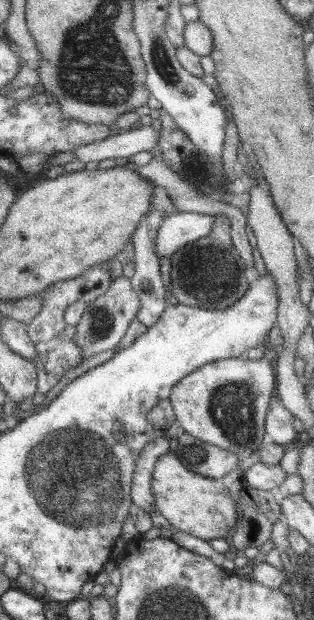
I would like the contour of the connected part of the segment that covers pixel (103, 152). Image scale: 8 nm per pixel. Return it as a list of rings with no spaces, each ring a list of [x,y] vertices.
[[[142,125],[127,131],[115,130],[105,139],[75,147],[71,152],[83,164],[113,159],[123,162],[140,151],[151,152],[157,144],[158,133],[151,125]]]

